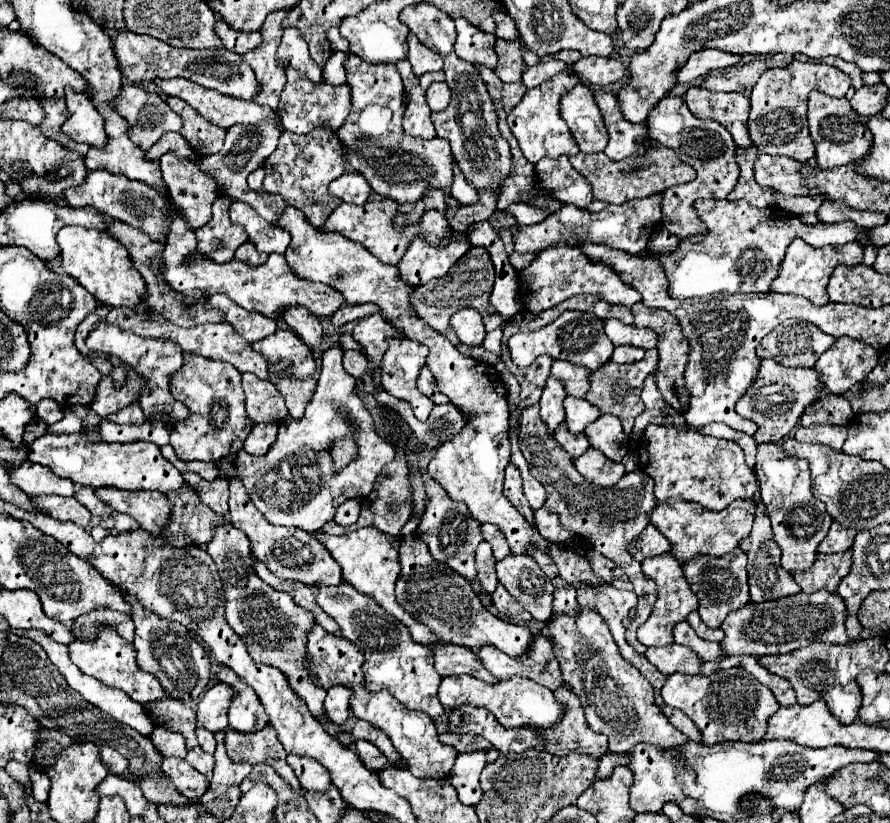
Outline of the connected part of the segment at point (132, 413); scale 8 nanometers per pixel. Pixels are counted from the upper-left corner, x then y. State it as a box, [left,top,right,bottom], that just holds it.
[108,402,146,424]

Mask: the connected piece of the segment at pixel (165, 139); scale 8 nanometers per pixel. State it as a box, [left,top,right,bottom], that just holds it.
[148,134,192,160]

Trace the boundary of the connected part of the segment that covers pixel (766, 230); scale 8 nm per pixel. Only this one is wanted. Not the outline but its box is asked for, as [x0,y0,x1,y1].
[658,200,862,300]

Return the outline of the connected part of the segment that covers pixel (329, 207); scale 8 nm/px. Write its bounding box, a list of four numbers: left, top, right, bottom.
[264,128,344,228]

